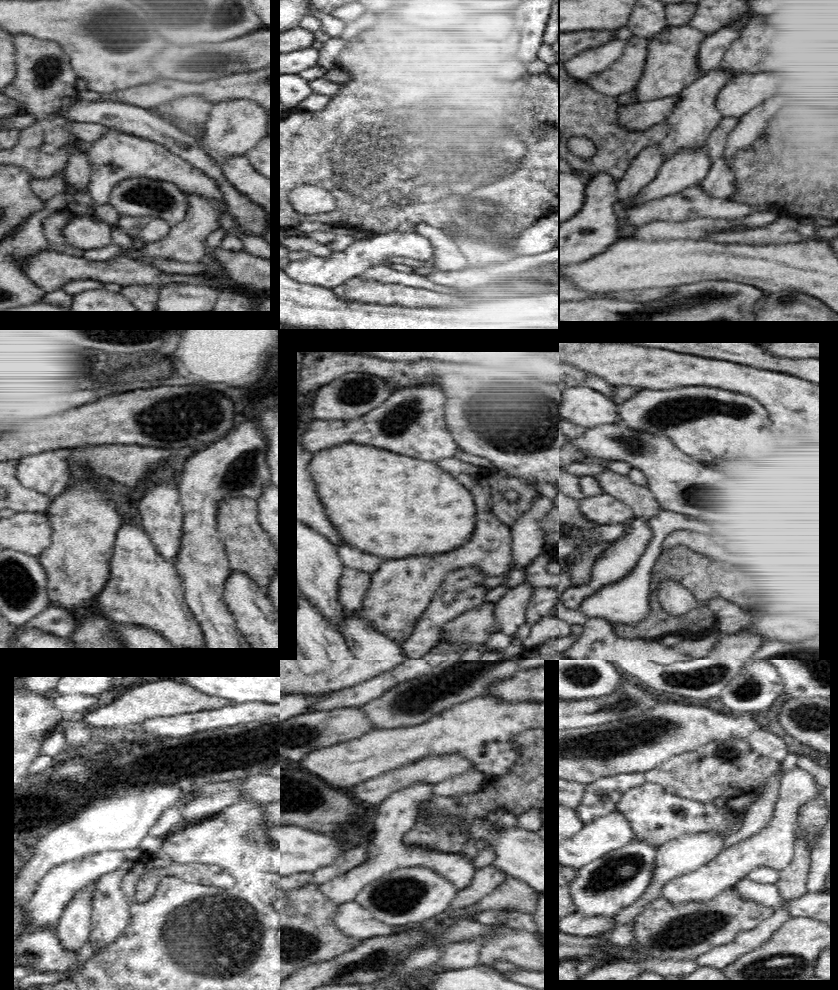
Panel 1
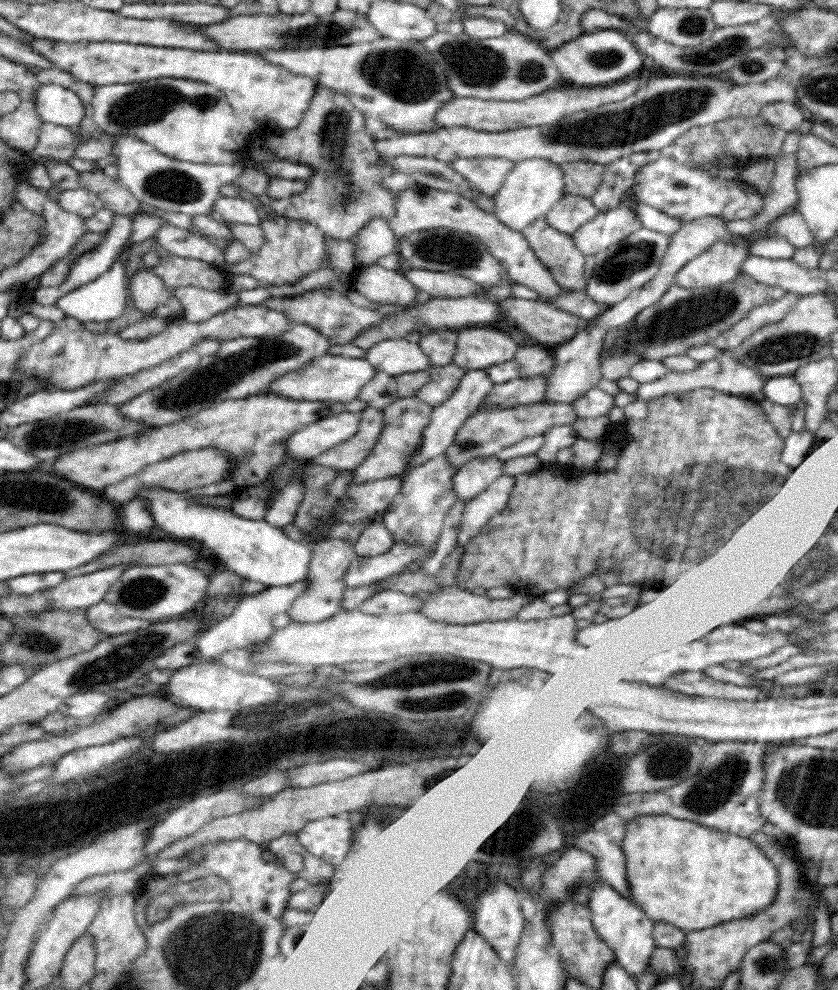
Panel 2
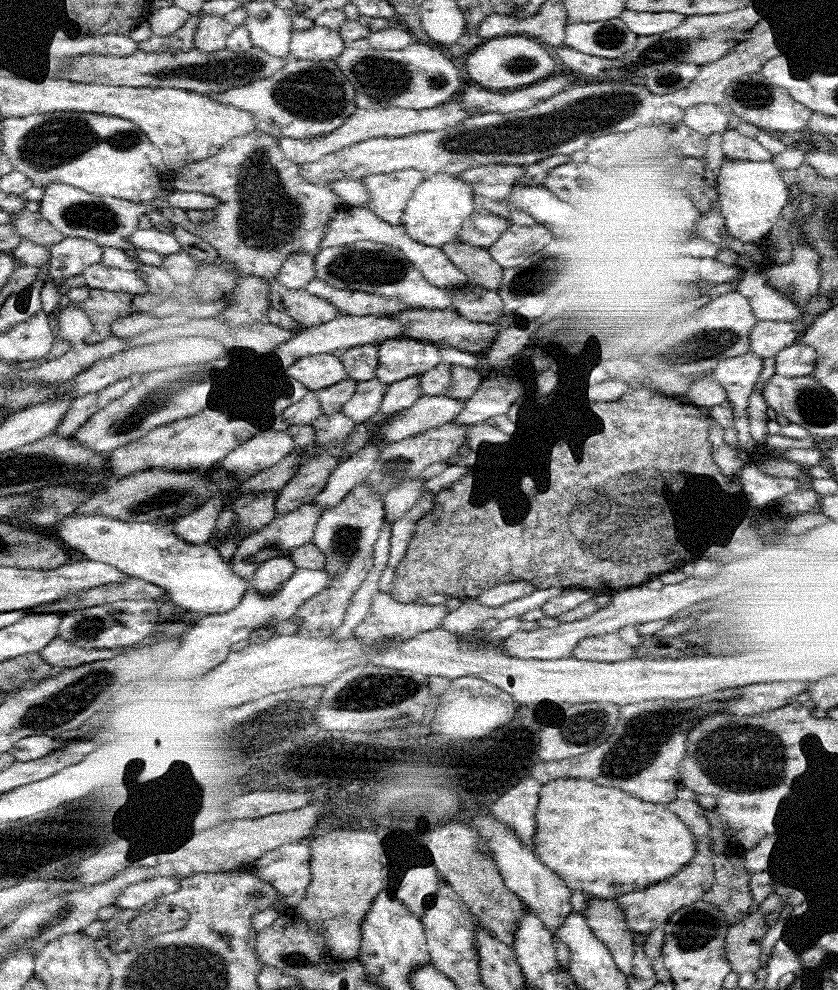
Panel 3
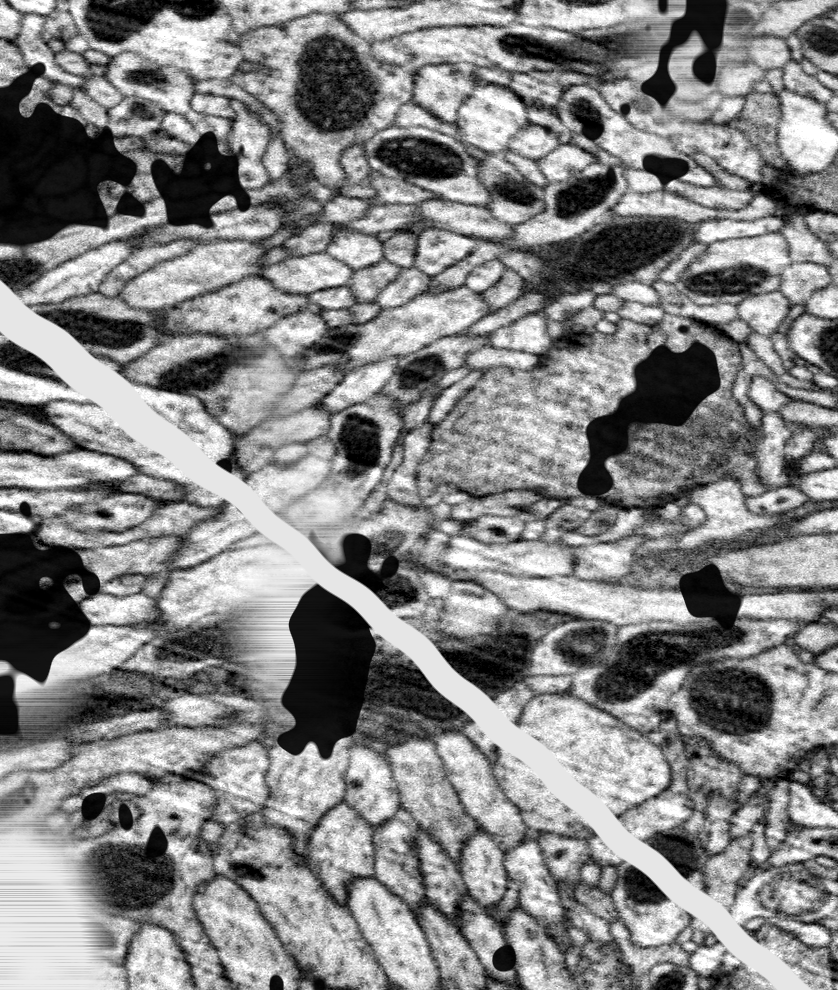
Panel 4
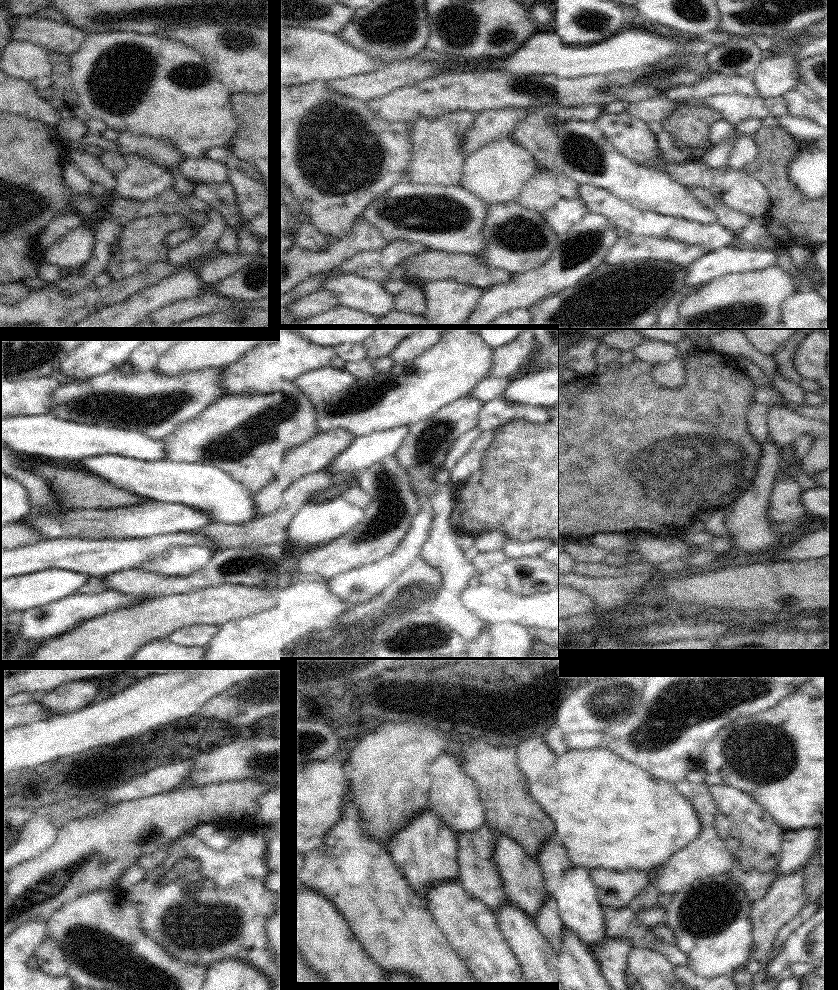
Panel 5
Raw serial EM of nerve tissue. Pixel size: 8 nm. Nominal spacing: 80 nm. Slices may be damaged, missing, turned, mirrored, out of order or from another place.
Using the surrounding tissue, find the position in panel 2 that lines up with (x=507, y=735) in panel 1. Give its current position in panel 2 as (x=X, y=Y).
(x=255, y=440)

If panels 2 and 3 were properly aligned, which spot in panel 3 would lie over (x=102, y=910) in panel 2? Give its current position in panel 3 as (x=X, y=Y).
(x=55, y=939)

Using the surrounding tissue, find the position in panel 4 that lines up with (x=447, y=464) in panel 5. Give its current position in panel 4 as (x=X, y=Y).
(x=422, y=411)

